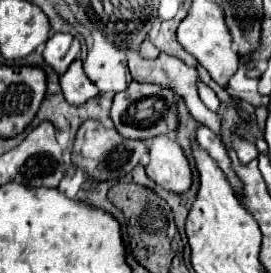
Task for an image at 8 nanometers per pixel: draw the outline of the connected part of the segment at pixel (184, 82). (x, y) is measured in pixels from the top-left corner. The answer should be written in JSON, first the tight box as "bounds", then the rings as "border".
{"bounds":[129,52,219,134],"border":[[[129,52],[129,72],[137,82],[157,82],[161,86],[173,86],[177,94],[185,100],[193,118],[201,124],[207,124],[213,132],[219,134],[219,114],[205,108],[197,94],[197,78],[195,68],[185,66],[179,58],[161,54],[155,60],[139,58],[137,52]]]}

